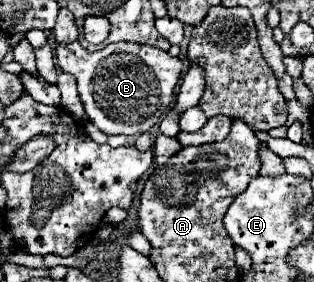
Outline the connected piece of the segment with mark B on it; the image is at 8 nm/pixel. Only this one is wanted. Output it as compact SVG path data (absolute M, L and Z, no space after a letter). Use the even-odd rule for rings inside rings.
M76 41L58 45L54 53L60 69L76 77L88 119L106 135L142 135L156 127L172 103L174 87L182 71L178 57L170 57L166 51L150 45L124 41L94 53L82 49Z

